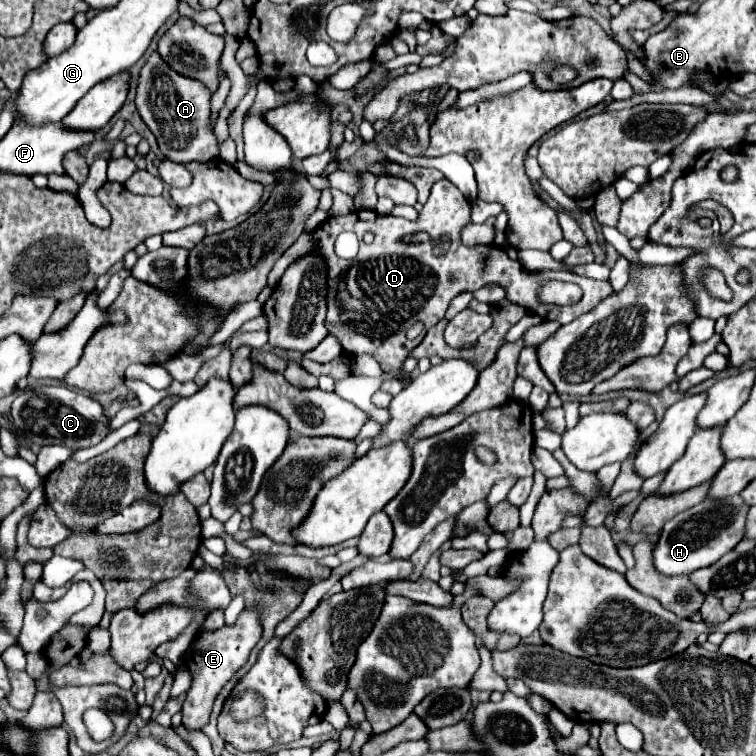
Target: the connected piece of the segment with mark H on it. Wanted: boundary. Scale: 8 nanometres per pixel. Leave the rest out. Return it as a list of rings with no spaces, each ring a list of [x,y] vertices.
[[[730,496],[720,500],[704,500],[686,512],[680,512],[662,528],[662,534],[652,550],[654,568],[664,576],[680,576],[714,564],[742,540],[746,510],[748,506],[740,496]]]

